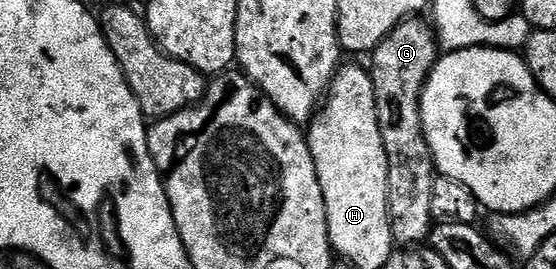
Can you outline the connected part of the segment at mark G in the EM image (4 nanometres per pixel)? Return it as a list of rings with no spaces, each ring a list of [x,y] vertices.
[[[412,17],[397,25],[397,29],[393,29],[393,33],[375,47],[375,64],[369,67],[377,97],[381,141],[387,154],[387,216],[391,222],[392,240],[403,249],[426,244],[431,238],[433,181],[437,172],[435,158],[423,132],[421,101],[423,84],[430,77],[440,55],[434,26],[428,20],[426,23],[423,17]]]

